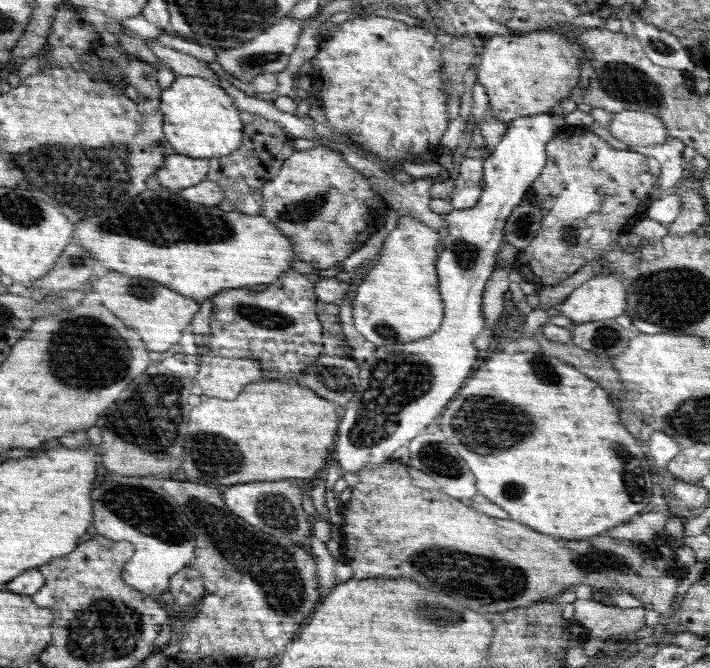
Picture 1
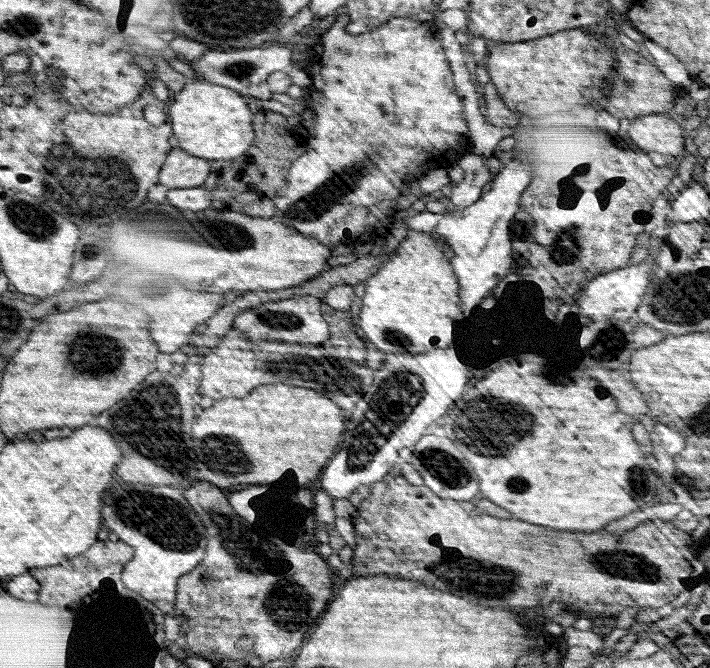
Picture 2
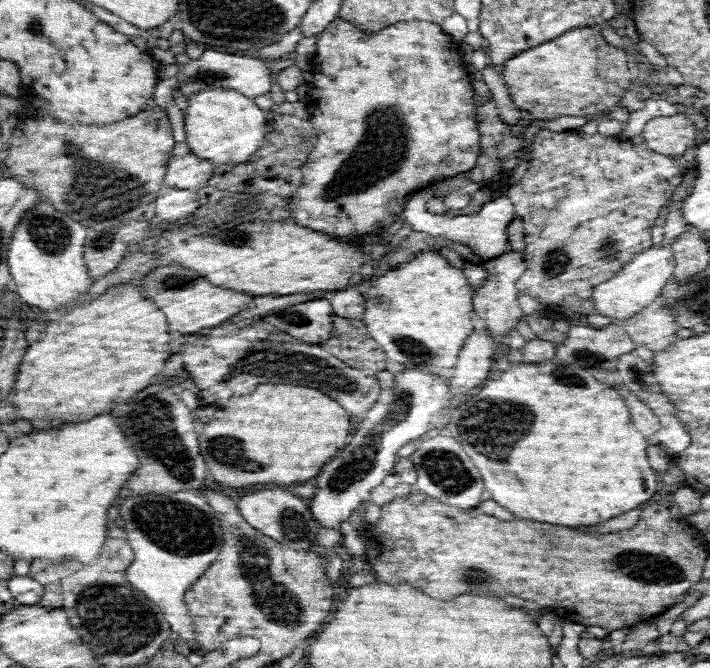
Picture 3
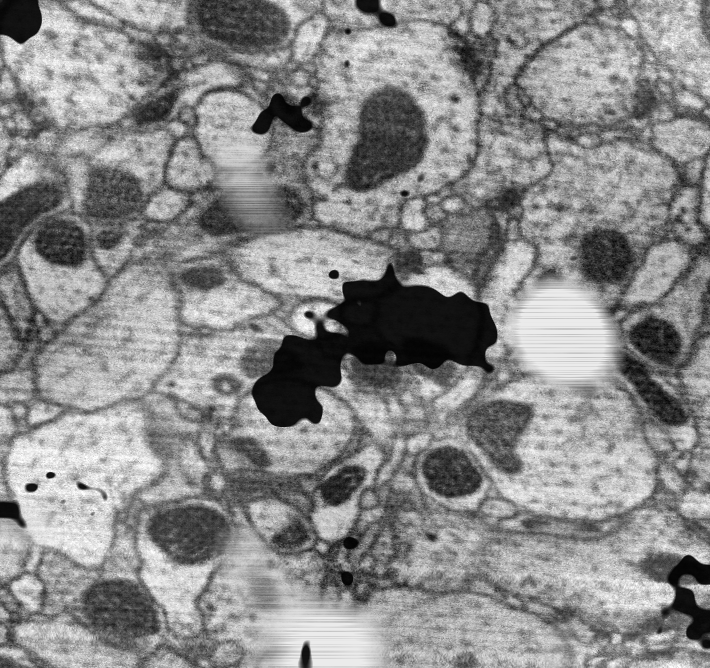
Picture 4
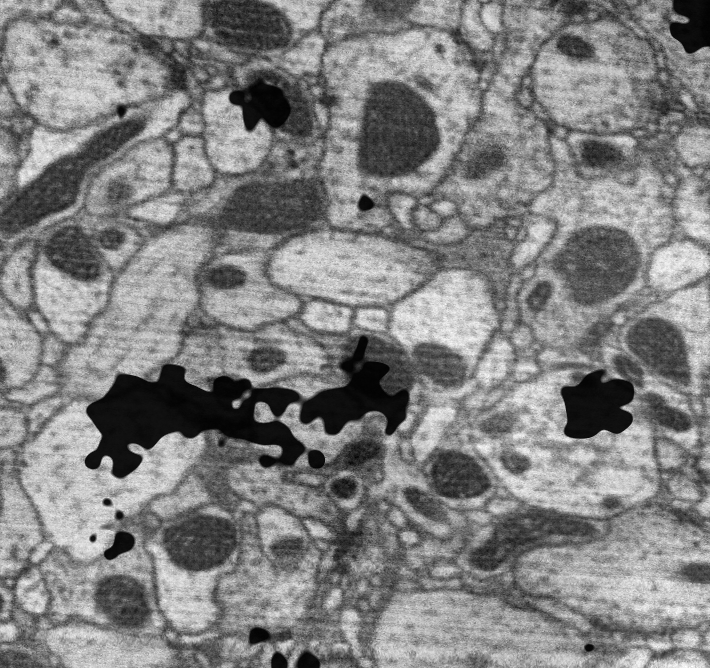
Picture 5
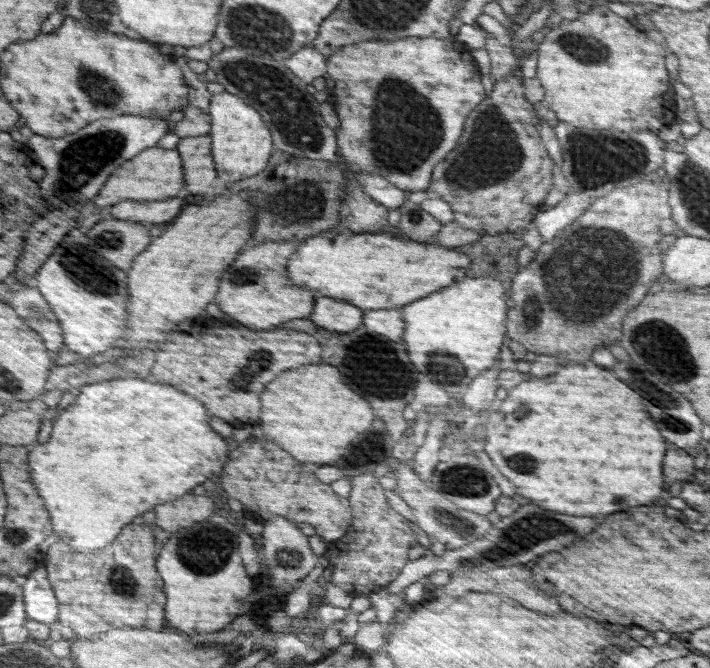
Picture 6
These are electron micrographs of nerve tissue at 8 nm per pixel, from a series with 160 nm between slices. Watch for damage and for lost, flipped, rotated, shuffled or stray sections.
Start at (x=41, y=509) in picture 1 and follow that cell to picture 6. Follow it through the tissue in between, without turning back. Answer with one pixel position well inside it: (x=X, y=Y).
(x=125, y=445)

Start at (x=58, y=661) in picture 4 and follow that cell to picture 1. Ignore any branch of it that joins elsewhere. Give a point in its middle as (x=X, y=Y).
(x=3, y=624)

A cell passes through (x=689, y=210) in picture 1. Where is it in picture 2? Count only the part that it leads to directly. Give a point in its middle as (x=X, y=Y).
(x=685, y=239)

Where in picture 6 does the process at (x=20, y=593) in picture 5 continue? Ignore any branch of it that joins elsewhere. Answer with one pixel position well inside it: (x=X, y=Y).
(x=40, y=600)

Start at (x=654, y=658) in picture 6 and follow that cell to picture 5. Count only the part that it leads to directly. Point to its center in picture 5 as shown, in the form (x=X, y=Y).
(x=626, y=666)

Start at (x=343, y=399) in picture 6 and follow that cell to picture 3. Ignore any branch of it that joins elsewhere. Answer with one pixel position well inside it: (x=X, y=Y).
(x=281, y=434)

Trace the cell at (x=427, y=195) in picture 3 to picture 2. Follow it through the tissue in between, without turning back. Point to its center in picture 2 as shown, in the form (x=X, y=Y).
(x=479, y=238)

